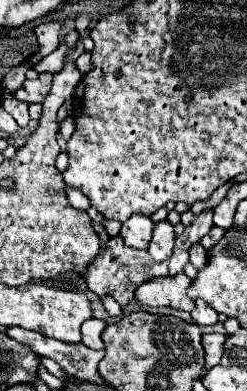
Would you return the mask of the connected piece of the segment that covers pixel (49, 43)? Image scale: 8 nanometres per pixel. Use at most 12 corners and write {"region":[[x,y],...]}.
{"region":[[59,23],[35,29],[39,49],[25,65],[33,67],[59,47]]}

